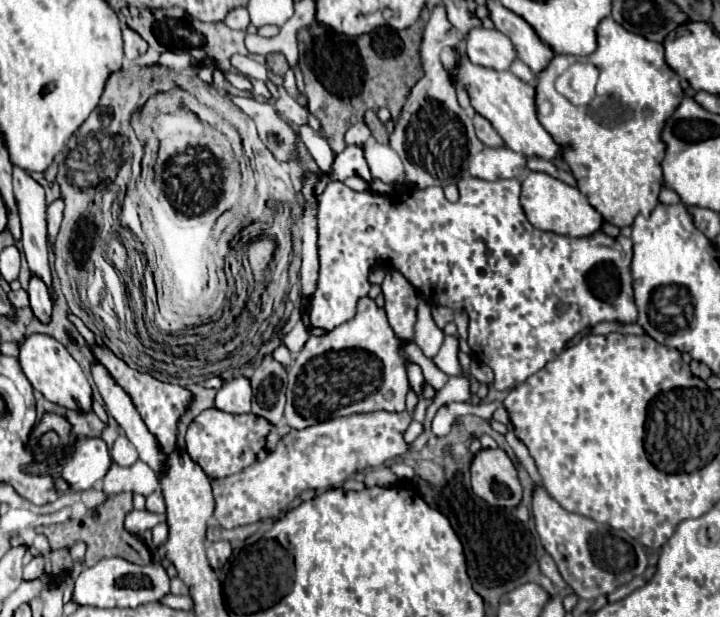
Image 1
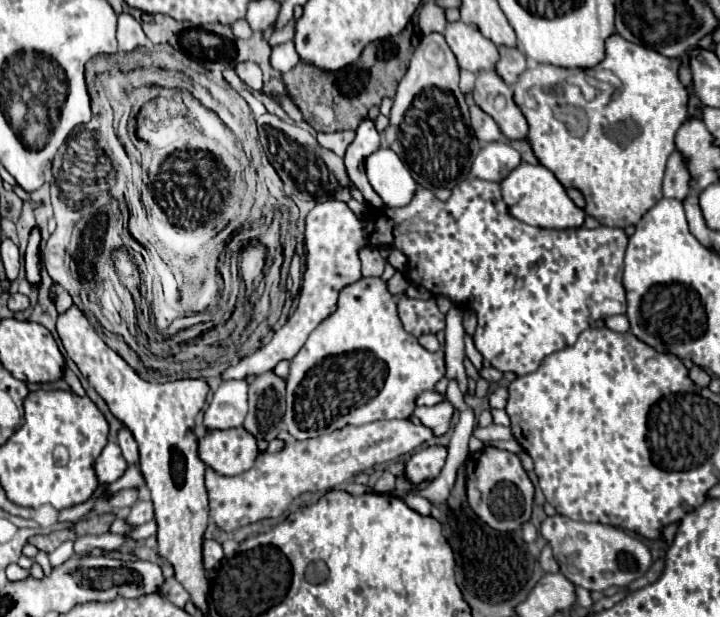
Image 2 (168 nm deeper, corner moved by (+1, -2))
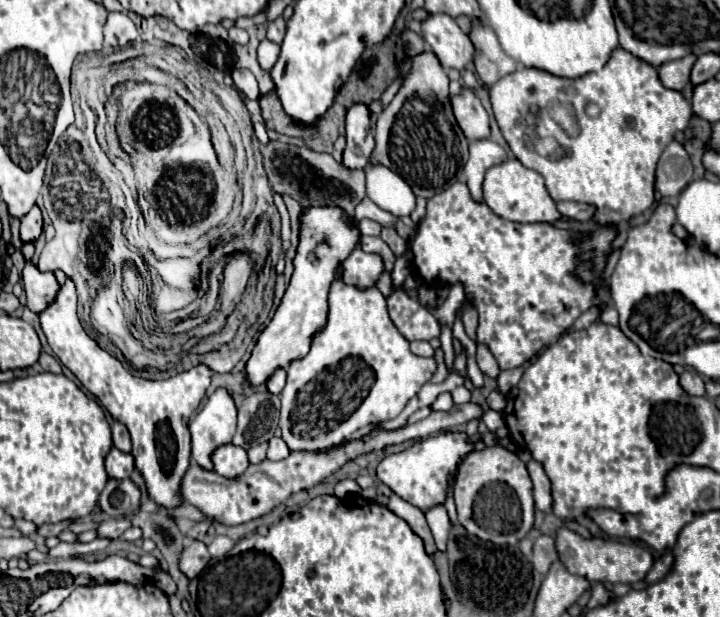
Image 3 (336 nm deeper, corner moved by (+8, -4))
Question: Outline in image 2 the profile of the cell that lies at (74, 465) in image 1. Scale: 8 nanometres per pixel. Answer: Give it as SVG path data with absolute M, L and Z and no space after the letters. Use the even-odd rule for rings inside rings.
M109 442L101 456L97 458L97 476L99 476L99 482L101 484L111 484L115 480L119 480L125 470L127 470L127 460L123 458L121 450L119 450L119 444L117 442Z

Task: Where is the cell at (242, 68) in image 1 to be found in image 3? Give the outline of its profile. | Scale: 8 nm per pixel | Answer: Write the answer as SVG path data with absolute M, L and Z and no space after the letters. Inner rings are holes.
M234 70L232 80L234 80L236 88L240 92L244 92L250 100L258 100L260 97L258 82L256 82L256 78L254 78L254 74L250 70Z

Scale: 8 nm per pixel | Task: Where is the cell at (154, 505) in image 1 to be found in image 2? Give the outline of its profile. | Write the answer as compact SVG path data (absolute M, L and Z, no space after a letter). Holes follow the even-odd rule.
M139 500L139 502L131 508L131 512L129 512L129 516L125 518L125 522L127 522L129 526L141 526L141 524L153 520L153 516L155 516L155 514L153 514L151 500Z

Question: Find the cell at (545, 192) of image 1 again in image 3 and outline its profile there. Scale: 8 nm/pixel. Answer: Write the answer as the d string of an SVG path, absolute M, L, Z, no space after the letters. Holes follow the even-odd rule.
M506 160L498 166L492 166L486 172L486 180L484 180L484 202L504 220L510 222L546 222L546 224L554 224L562 218L562 214L556 208L556 202L552 200L552 196L546 190L544 178L536 172L526 168L520 160Z

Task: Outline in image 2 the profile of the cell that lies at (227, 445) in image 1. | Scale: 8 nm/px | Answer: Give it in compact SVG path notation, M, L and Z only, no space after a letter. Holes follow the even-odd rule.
M245 428L207 432L199 438L199 458L223 476L237 476L249 470L257 454L257 440Z

